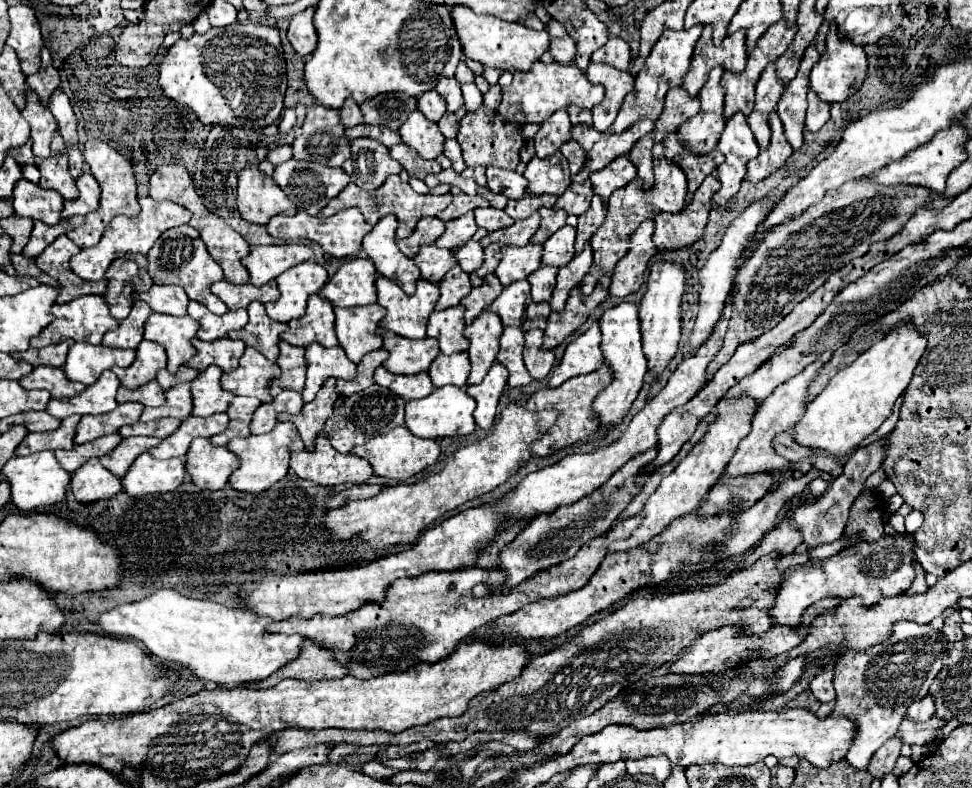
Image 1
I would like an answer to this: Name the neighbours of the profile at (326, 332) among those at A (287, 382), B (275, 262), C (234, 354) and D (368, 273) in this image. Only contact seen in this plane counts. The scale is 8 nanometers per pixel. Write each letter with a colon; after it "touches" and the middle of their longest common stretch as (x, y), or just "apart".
A: touches (290, 344)
B: apart
C: apart
D: touches (325, 299)

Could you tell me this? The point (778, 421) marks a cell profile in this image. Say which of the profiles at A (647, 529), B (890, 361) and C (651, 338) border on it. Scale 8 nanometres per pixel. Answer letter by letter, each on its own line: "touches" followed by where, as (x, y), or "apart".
A: touches (740, 441)
B: touches (798, 420)
C: apart

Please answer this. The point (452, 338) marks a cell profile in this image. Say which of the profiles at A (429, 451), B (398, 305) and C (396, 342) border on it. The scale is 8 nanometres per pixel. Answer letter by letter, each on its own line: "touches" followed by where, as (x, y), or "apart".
A: apart
B: touches (427, 321)
C: touches (437, 340)

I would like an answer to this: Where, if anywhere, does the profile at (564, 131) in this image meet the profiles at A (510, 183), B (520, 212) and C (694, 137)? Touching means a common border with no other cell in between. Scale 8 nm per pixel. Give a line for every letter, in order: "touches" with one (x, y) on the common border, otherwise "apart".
A: apart
B: apart
C: apart

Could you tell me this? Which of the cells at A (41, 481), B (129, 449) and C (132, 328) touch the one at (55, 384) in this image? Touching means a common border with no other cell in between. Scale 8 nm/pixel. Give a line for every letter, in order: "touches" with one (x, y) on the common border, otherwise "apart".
A: apart
B: apart
C: apart

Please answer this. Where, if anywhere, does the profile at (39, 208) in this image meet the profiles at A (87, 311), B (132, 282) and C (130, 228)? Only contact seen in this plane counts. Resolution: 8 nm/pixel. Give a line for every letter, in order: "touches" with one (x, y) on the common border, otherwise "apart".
A: apart
B: apart
C: apart

